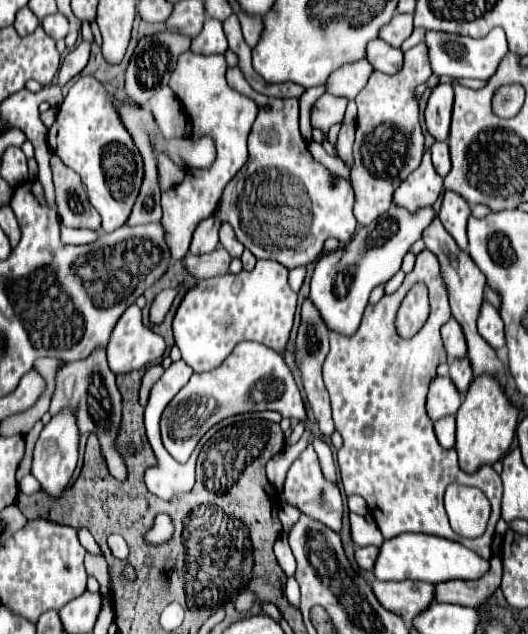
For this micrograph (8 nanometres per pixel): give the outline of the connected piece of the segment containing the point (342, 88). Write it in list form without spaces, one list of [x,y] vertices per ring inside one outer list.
[[[368,59],[356,61],[352,65],[342,65],[340,69],[336,69],[328,81],[326,81],[326,91],[338,97],[346,97],[346,99],[354,99],[364,85],[368,83],[368,77],[374,73],[372,65],[368,65]]]

